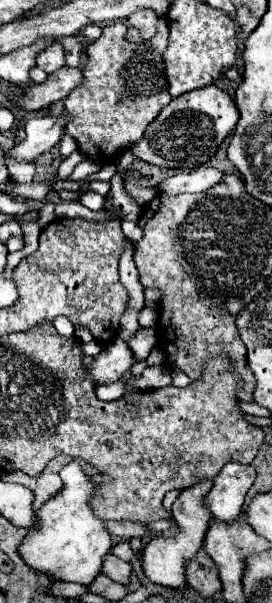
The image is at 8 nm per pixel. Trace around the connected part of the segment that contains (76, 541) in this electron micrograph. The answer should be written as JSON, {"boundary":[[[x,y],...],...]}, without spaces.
{"boundary":[[[77,462],[63,466],[61,478],[63,488],[55,498],[47,500],[39,508],[41,520],[37,524],[37,530],[25,538],[25,542],[19,546],[19,554],[23,554],[23,560],[37,572],[47,572],[55,580],[89,586],[93,578],[101,572],[103,556],[115,544],[113,536],[105,526],[105,520],[97,518],[91,508],[91,500],[101,496],[103,484],[93,482]]]}

